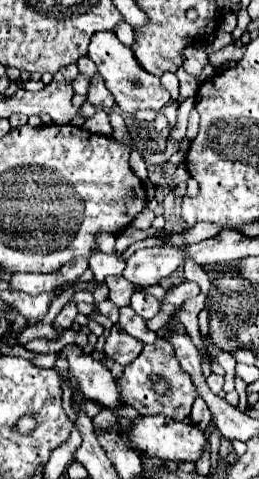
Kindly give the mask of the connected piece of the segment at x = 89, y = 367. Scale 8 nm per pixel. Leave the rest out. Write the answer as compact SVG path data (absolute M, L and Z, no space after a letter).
M65 345L59 351L59 359L67 359L69 369L67 375L77 379L77 387L87 399L95 399L109 409L119 409L123 407L123 399L117 387L115 377L111 371L91 355L83 353L81 347L77 345Z

